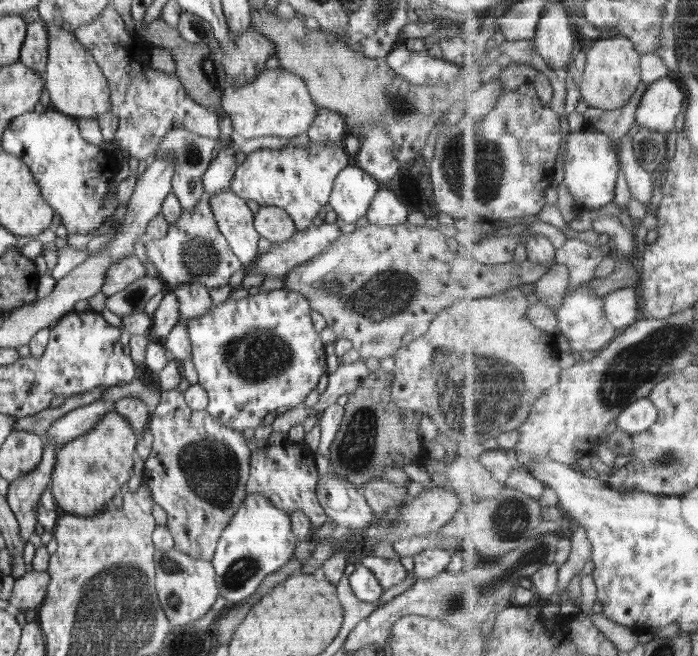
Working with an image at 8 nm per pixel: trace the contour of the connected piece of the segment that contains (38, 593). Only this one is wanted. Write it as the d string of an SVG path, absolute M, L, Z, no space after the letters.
M31 571L15 579L10 597L9 608L14 615L18 611L25 613L27 609L37 610L44 597L49 582L48 571Z

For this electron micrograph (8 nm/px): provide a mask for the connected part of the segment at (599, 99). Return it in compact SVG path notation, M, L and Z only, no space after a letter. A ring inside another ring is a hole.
M611 35L606 39L598 39L586 53L586 72L582 77L579 89L588 107L608 110L620 109L634 98L640 90L643 76L643 54L637 48L634 40L621 35Z

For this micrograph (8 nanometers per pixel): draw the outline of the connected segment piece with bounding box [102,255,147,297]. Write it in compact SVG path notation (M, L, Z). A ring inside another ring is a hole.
M135 255L120 258L112 265L110 269L107 269L104 284L102 284L102 292L107 297L124 290L132 282L147 276L146 266Z

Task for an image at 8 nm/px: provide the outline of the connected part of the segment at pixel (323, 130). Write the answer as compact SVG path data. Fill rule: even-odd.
M318 107L316 119L310 125L307 131L308 137L312 142L343 142L346 137L346 128L344 126L344 116L338 111L330 110L324 107Z

